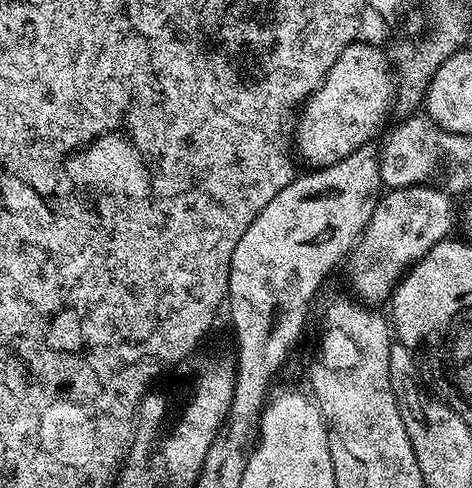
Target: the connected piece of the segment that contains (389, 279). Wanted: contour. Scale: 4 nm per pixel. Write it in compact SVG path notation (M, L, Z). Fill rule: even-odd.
M428 184L410 185L408 188L389 188L373 203L368 224L360 233L359 240L352 245L346 256L348 262L348 280L363 303L376 306L379 300L387 301L396 287L397 280L408 270L409 266L421 260L435 244L449 239L448 230L452 226L453 197L443 189Z

